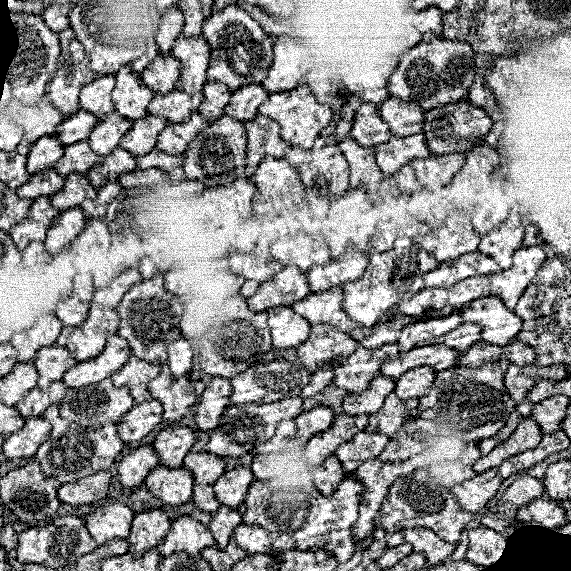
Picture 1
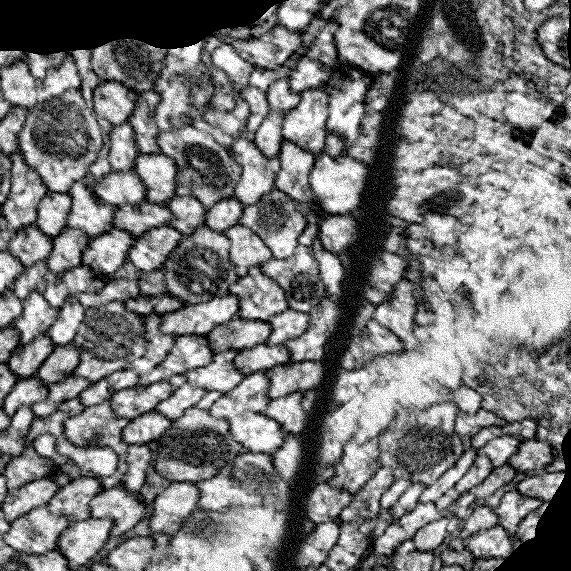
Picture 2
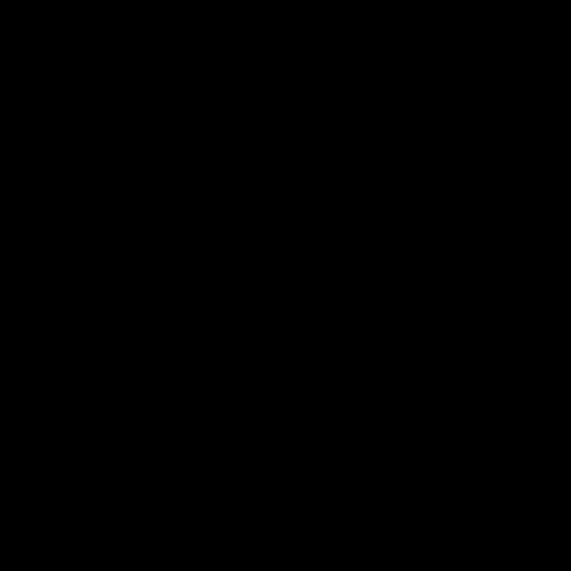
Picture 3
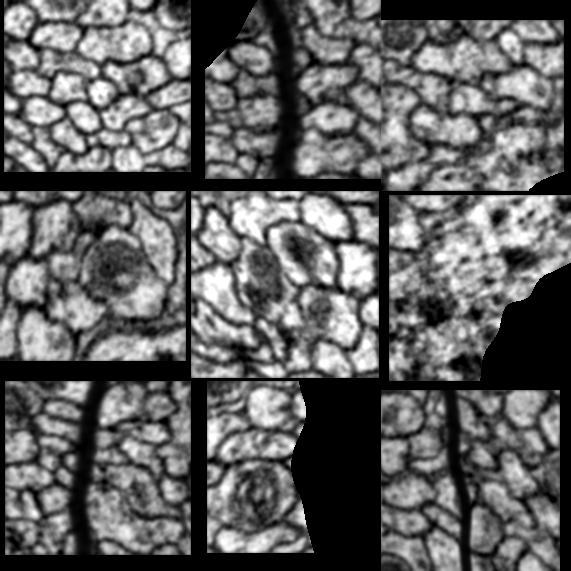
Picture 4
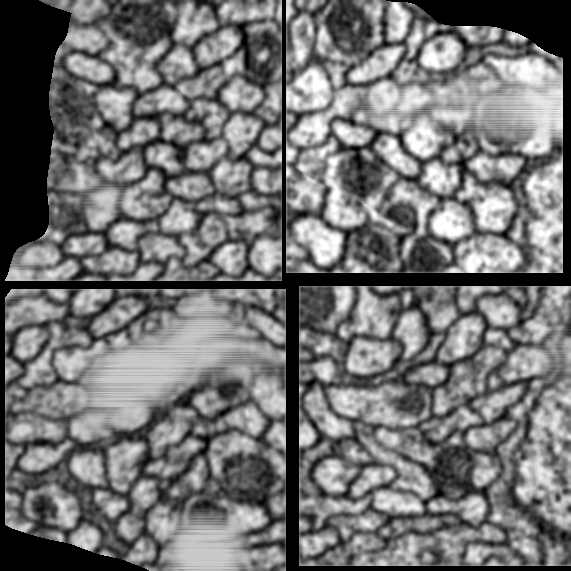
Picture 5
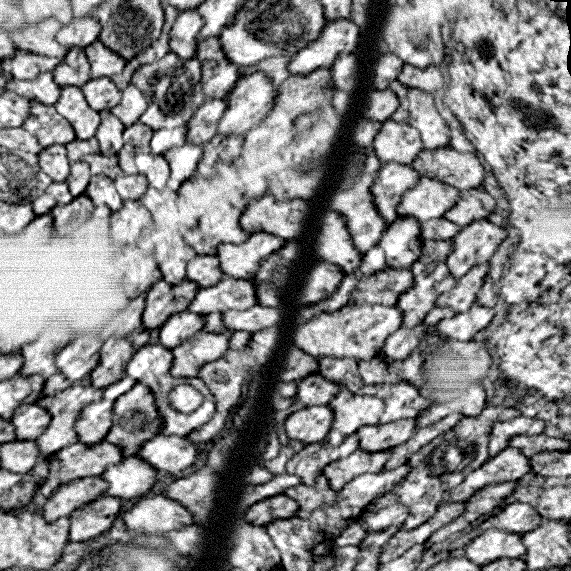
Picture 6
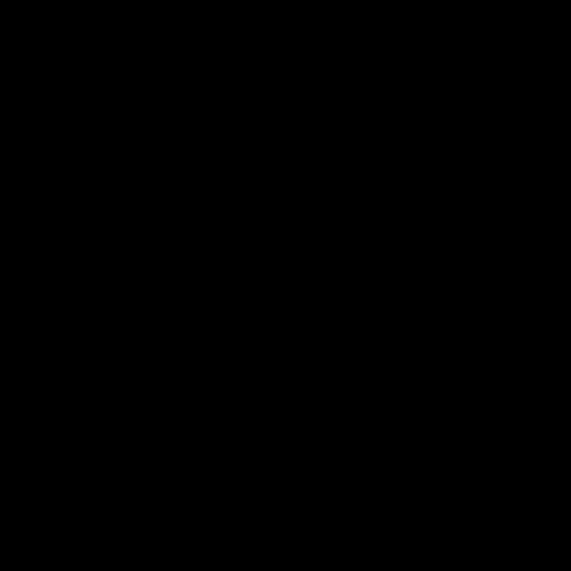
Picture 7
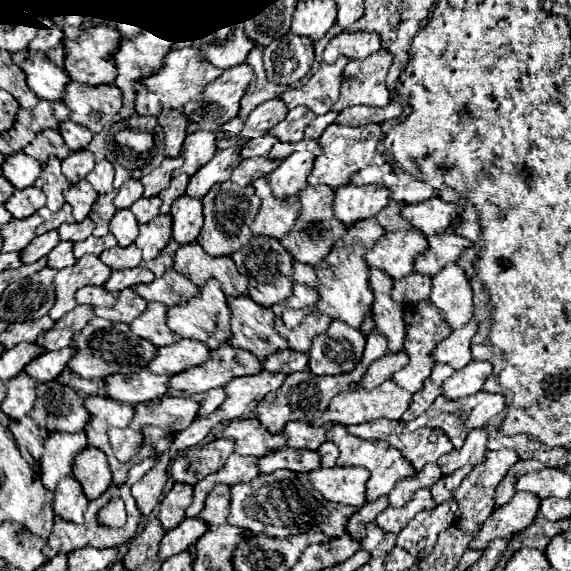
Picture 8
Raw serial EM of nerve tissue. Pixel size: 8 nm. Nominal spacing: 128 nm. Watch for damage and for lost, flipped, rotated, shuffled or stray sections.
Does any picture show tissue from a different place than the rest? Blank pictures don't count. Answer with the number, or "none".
none

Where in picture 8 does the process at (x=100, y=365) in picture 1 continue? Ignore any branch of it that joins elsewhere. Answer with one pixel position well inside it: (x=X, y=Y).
(x=70, y=502)

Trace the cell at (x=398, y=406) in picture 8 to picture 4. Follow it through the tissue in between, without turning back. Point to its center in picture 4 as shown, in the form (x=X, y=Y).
(x=390, y=30)

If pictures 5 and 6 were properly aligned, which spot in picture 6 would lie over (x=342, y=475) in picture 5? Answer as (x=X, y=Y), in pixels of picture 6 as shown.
(x=325, y=421)

